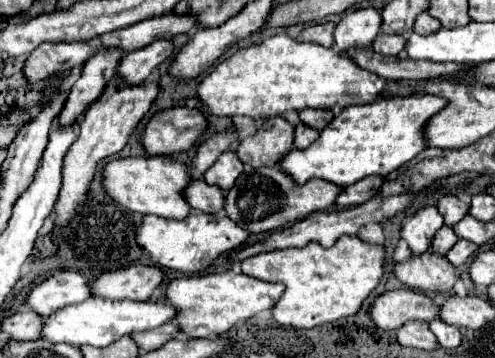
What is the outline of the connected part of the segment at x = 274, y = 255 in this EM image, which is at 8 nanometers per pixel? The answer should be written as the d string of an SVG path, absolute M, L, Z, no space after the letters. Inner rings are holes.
M340 236L332 248L316 242L304 248L272 250L242 260L246 276L284 284L284 294L272 308L272 320L290 328L314 328L324 322L356 314L366 296L378 286L386 264L384 246L362 242L358 236Z

